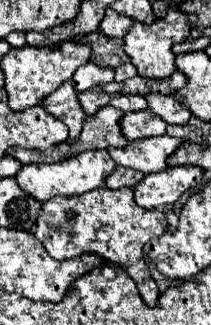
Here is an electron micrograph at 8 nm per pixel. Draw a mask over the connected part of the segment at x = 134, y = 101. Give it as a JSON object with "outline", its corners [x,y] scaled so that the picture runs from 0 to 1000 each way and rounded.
{"outline":[[[559,292],[521,305],[521,323],[569,335],[578,348],[616,348],[616,342],[673,342],[692,335],[692,305],[673,292]]]}

